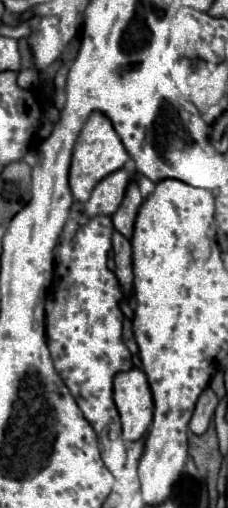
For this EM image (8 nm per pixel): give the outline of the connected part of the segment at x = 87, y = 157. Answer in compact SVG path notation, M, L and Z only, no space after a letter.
M92 113L84 125L84 129L78 135L78 141L74 145L74 153L72 153L72 165L70 165L70 191L74 195L76 201L84 203L88 199L88 195L92 193L92 187L96 187L96 183L100 179L104 179L104 175L122 169L124 163L130 159L128 151L124 149L120 137L116 135L112 123L102 115L102 113Z

